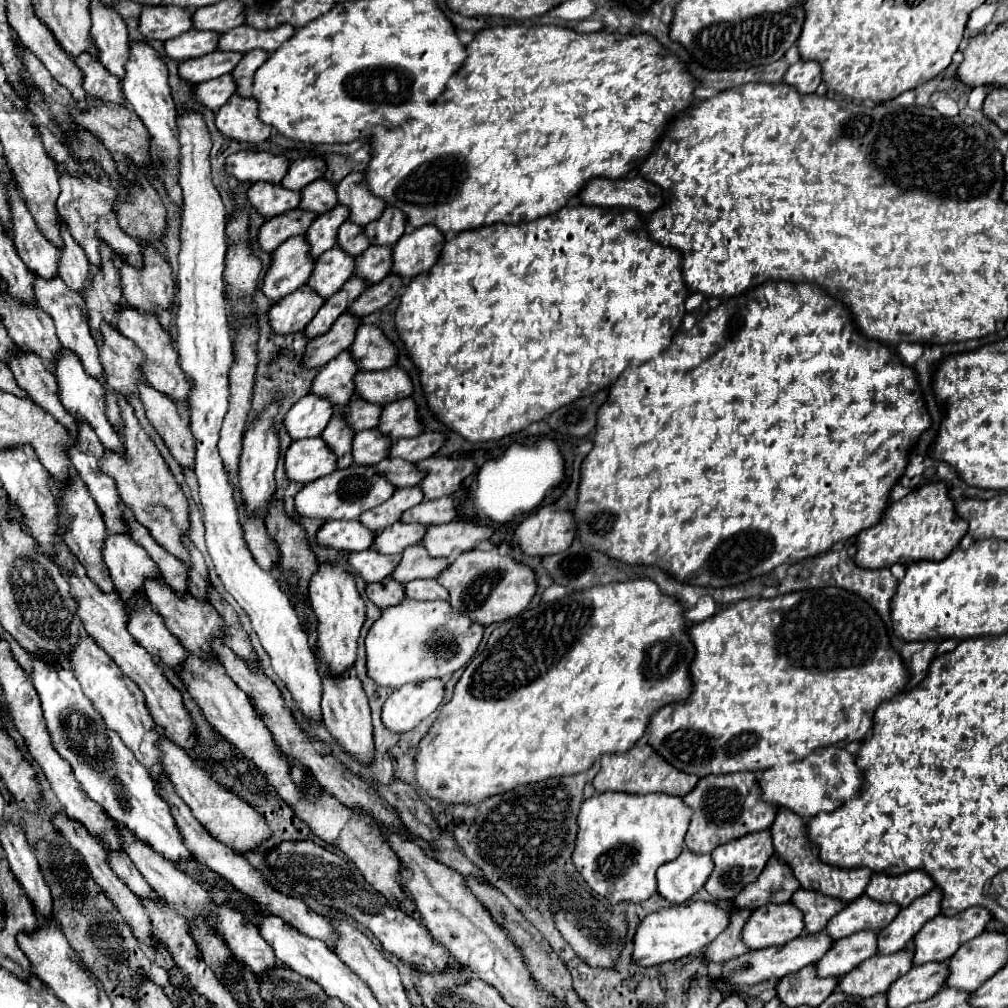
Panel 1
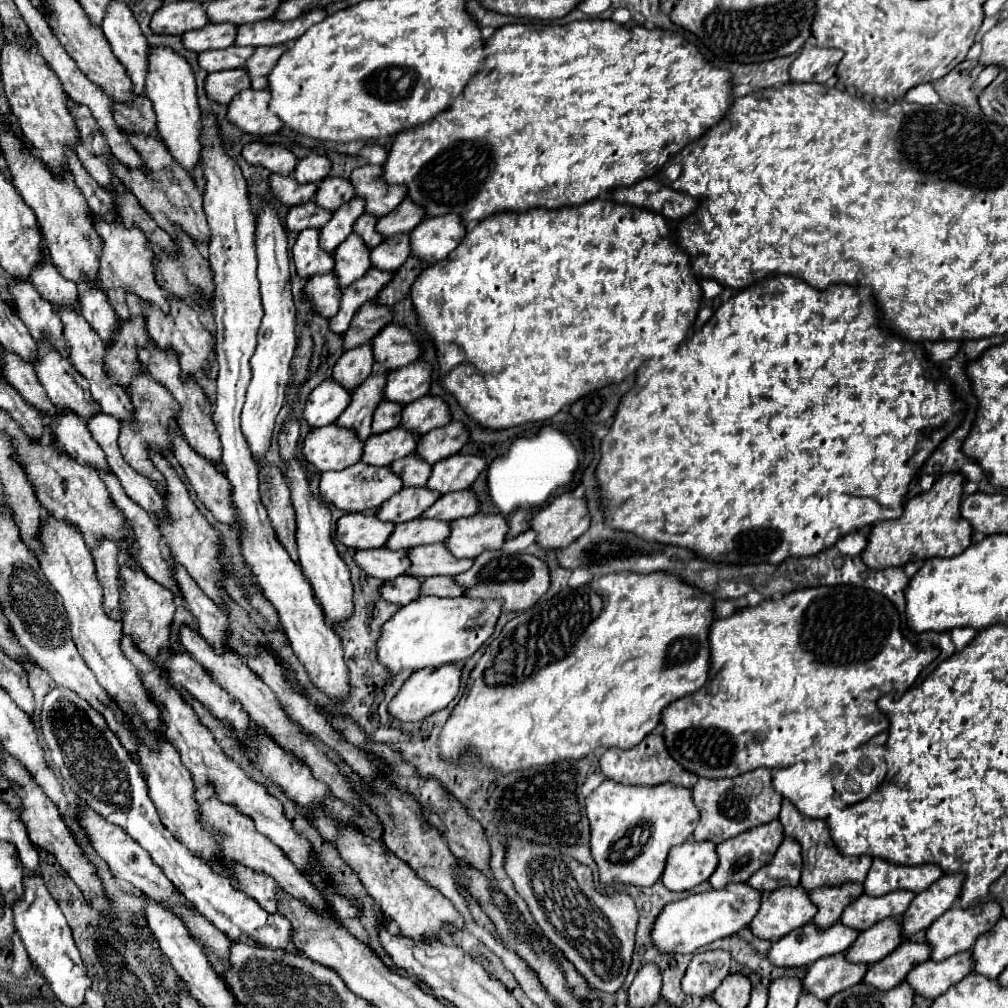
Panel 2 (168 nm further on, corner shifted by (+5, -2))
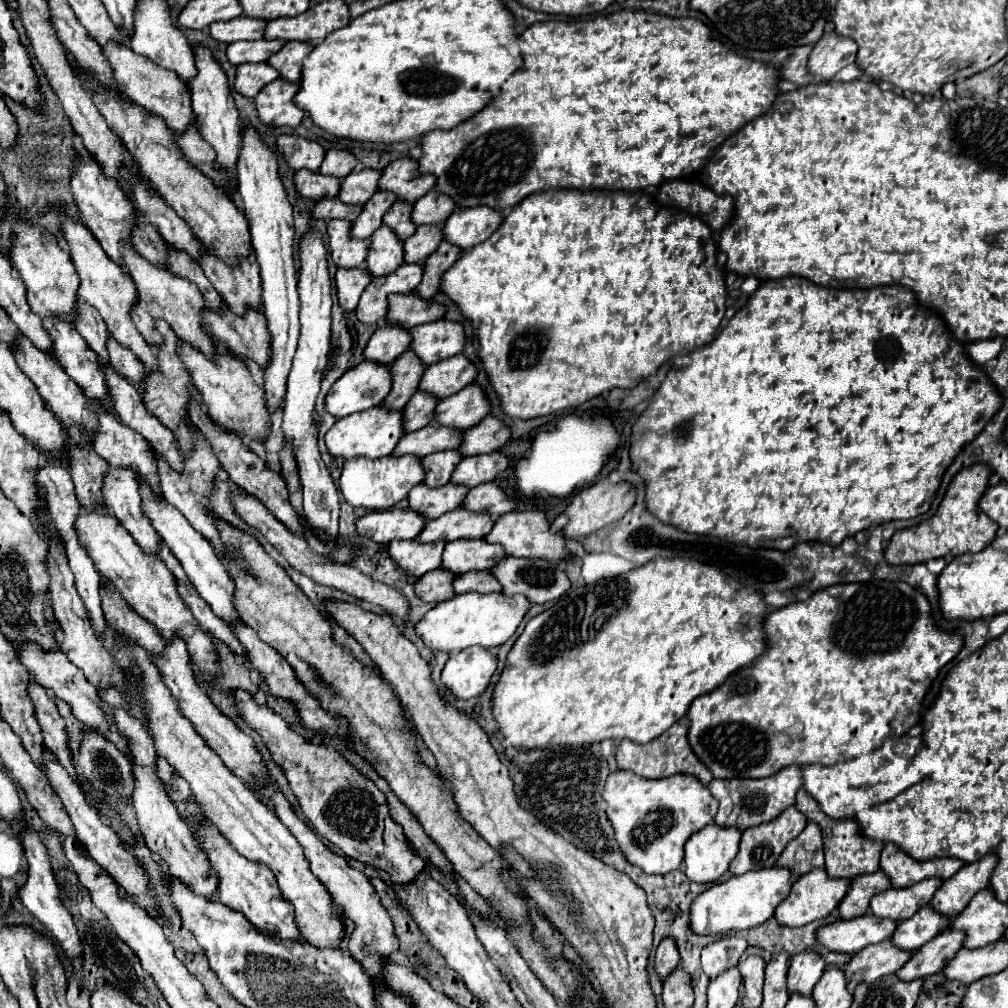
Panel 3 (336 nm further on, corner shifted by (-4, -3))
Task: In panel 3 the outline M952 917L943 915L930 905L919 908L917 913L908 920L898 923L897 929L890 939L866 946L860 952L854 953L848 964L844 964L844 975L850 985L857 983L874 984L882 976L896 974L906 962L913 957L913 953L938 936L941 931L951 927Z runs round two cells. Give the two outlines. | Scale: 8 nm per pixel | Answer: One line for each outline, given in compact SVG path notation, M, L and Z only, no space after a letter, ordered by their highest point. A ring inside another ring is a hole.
M924 905L914 916L898 923L890 940L899 948L914 953L941 931L950 928L951 923L952 917L935 911L930 905Z
M890 939L866 946L854 953L848 964L844 964L844 975L850 985L874 984L882 976L896 974L913 952L903 950Z

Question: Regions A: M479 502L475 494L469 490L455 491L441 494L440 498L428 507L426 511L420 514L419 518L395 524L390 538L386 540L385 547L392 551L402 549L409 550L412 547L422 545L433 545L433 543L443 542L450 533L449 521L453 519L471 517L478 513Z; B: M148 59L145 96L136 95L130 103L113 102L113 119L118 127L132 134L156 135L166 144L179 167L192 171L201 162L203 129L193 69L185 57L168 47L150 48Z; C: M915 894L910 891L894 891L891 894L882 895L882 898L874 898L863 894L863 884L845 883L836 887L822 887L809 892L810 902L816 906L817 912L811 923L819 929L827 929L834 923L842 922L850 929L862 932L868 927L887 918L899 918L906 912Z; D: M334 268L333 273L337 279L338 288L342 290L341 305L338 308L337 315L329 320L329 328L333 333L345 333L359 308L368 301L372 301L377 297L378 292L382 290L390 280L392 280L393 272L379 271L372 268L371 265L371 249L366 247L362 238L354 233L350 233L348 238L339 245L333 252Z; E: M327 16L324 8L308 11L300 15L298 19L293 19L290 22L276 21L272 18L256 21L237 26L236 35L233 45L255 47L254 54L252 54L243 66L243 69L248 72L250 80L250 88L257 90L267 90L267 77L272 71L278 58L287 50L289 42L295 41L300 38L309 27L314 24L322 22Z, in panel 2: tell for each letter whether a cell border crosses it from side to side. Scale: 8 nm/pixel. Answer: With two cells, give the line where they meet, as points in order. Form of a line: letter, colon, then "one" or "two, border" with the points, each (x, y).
A: two, border (419, 518), (435, 518), (448, 523)
B: two, border (145, 95), (150, 101), (156, 116), (156, 134)
C: two, border (863, 894), (860, 894), (843, 909), (839, 916), (839, 921)
D: two, border (371, 268), (356, 279), (342, 290)
E: two, border (286, 46), (261, 45), (255, 47)

